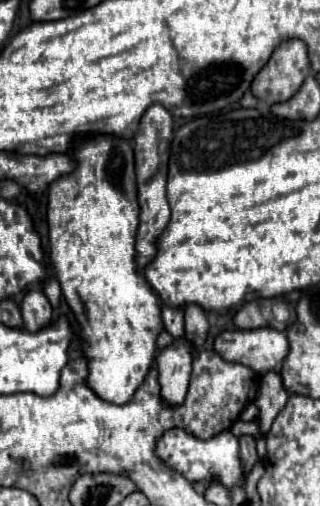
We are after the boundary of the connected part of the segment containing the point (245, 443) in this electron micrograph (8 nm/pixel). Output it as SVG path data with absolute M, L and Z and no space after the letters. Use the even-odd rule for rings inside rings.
M250 435L240 437L240 457L244 461L244 471L250 471L258 461L258 455L254 455L254 439Z

